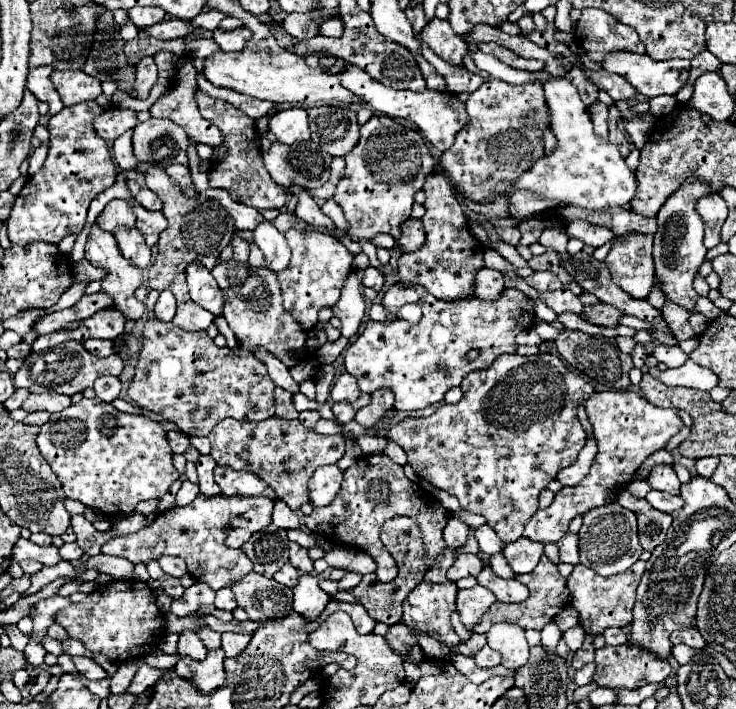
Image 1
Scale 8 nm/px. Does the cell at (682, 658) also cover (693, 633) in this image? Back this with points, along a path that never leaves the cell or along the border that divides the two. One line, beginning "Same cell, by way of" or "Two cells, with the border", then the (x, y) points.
Two cells, with the border (674, 645), (685, 644), (687, 646), (690, 646), (691, 648), (694, 648), (696, 651)

